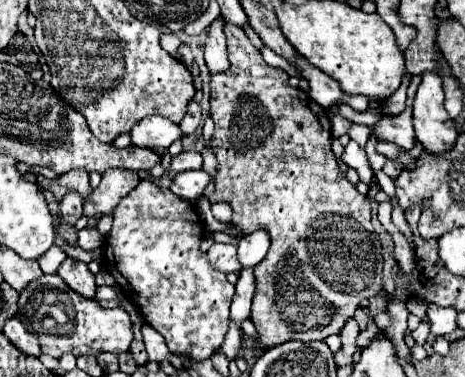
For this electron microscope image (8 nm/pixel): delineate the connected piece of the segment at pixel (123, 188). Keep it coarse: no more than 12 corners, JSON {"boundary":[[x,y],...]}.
{"boundary":[[109,169],[83,201],[87,227],[113,213],[139,183],[137,171]]}

